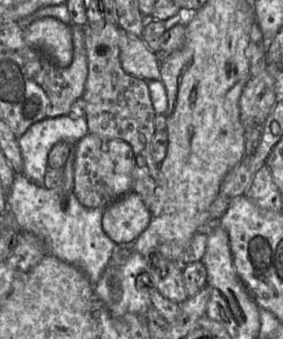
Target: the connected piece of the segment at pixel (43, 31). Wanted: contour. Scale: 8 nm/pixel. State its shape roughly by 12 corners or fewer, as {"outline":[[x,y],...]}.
{"outline":[[53,17],[23,29],[61,68],[73,60],[72,26]]}

